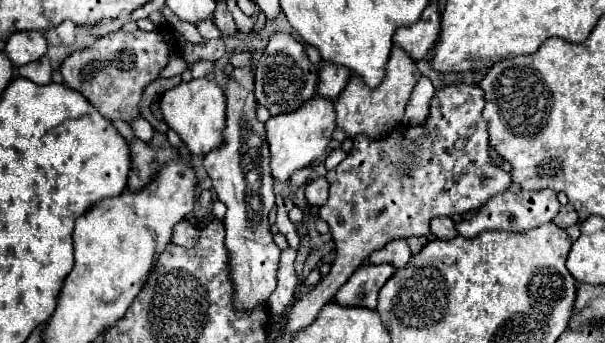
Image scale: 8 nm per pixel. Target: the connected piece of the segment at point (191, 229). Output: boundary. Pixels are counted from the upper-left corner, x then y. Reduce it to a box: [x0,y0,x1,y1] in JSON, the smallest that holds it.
[172,221,200,249]

